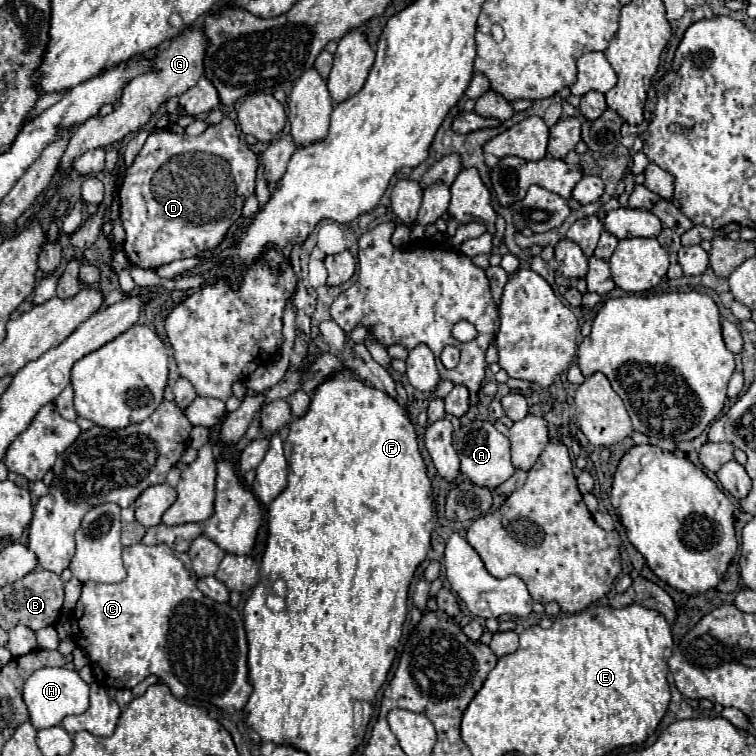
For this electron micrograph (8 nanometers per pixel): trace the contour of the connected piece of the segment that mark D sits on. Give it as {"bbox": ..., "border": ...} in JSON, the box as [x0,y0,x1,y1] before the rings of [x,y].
{"bbox":[120,118,258,270],"border":[[[224,118],[216,126],[208,126],[200,136],[174,132],[150,134],[120,188],[120,220],[126,230],[124,254],[128,262],[138,268],[156,270],[174,260],[214,250],[224,240],[228,228],[242,216],[246,198],[254,194],[256,170],[258,156],[240,142],[240,132],[230,118]]]}

